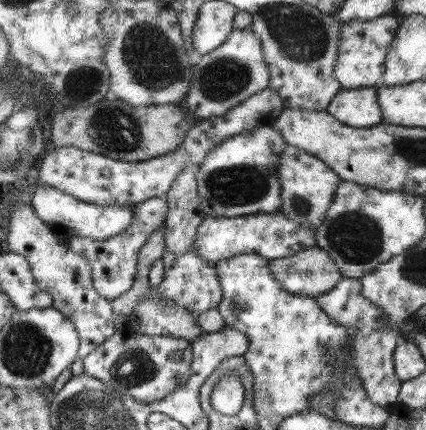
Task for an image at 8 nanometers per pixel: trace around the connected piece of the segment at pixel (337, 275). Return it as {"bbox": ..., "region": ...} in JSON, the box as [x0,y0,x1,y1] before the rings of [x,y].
{"bbox":[268,246,343,299],"region":[[[317,246],[290,257],[268,260],[268,265],[283,289],[314,299],[335,288],[343,279],[335,261]]]}

